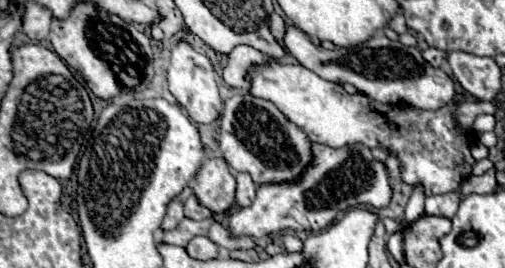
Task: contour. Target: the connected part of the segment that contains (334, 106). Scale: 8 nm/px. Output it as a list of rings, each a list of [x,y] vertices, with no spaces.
[[[269,60],[261,68],[247,70],[249,94],[273,102],[293,124],[297,124],[311,142],[341,148],[345,144],[365,142],[365,146],[383,146],[397,152],[401,160],[401,178],[407,184],[421,182],[425,196],[447,194],[459,188],[459,184],[471,176],[475,164],[469,144],[471,134],[457,126],[451,112],[453,106],[443,106],[435,112],[417,110],[411,106],[379,104],[365,94],[347,94],[341,84],[327,82],[301,64],[281,64]]]

